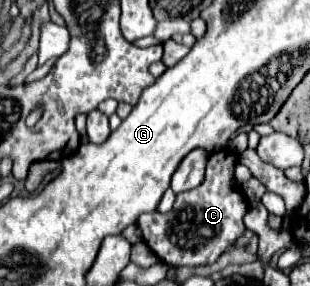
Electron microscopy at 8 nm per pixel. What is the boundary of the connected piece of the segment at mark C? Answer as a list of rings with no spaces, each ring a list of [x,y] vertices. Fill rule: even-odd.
[[[221,150],[209,156],[205,180],[189,190],[179,194],[175,206],[167,212],[143,214],[137,220],[143,242],[169,266],[205,266],[213,264],[229,244],[233,244],[245,232],[243,216],[247,212],[247,200],[243,192],[231,188],[233,170],[237,156],[231,150]]]

